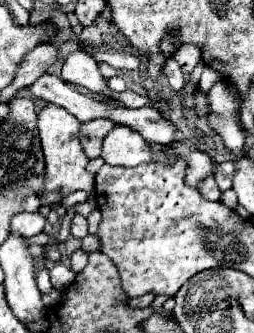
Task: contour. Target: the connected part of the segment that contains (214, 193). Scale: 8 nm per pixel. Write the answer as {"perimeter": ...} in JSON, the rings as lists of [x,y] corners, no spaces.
{"perimeter":[[[210,176],[210,180],[204,180],[204,184],[200,184],[200,192],[208,200],[220,200],[220,188],[216,186],[212,176]]]}

